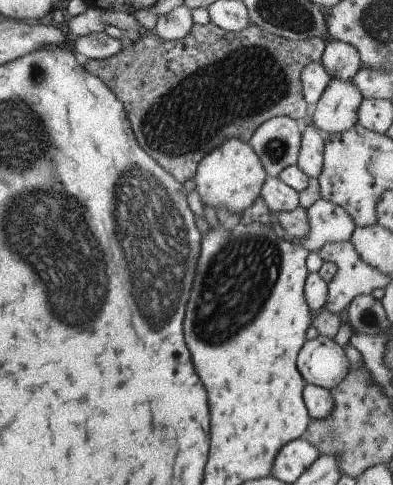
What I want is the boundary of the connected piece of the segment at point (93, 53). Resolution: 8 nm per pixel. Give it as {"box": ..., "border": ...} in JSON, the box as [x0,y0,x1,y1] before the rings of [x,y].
{"box":[72,32,122,61],"border":[[[106,32],[78,36],[72,41],[72,47],[78,55],[94,61],[110,58],[122,49],[119,39],[108,36]]]}

